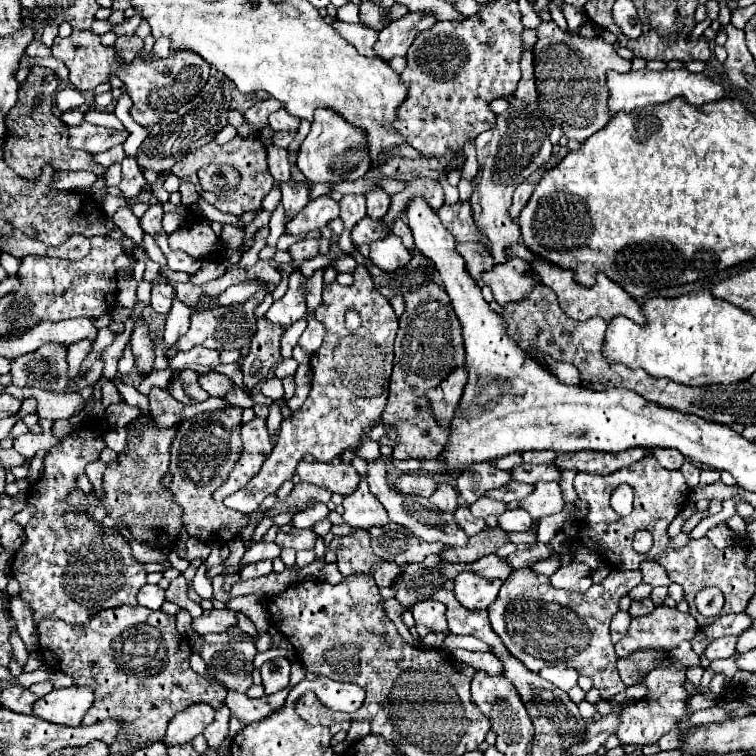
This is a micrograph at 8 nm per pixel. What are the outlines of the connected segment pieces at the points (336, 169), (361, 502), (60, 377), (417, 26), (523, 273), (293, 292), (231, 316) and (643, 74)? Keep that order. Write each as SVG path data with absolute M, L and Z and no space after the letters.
M317 109L311 123L311 133L305 137L299 149L297 165L305 179L311 183L337 183L337 181L355 181L371 169L371 159L367 151L367 141L361 129L347 123L331 109Z
M361 479L355 493L343 497L343 507L345 507L345 513L343 513L345 523L349 523L355 529L368 530L369 527L373 527L371 523L375 523L375 525L389 523L387 511L381 507L379 499L375 495L371 495L365 479Z
M49 341L33 353L11 359L11 383L15 387L37 387L43 391L67 391L75 377L69 377L67 345Z
M407 13L403 19L397 19L383 31L379 31L375 53L387 61L391 61L393 57L405 57L417 31L425 31L433 23L435 19L431 17L431 13Z
M511 259L503 265L495 265L491 271L485 271L483 283L493 289L495 299L503 305L513 303L515 299L523 299L523 295L535 287L537 279L527 261Z
M299 269L293 271L289 277L287 293L271 305L271 309L265 313L267 319L273 323L279 323L283 327L289 327L293 321L301 319L307 311L307 301L305 301L305 295L307 295L305 283L307 281L309 281L309 277L303 275Z
M247 301L243 305L231 305L231 307L217 307L211 311L199 311L191 315L191 327L189 331L177 341L179 351L189 351L195 345L207 347L207 349L243 349L251 343L253 333L257 331L257 319L255 309L259 301Z
M641 69L641 71L627 71L627 73L609 71L607 73L607 89L609 89L607 109L611 113L619 113L619 111L631 113L637 107L667 103L673 97L685 97L691 105L703 105L707 101L715 101L715 99L721 99L725 95L725 91L719 83L713 83L703 73L691 73L687 69L679 69L679 71Z

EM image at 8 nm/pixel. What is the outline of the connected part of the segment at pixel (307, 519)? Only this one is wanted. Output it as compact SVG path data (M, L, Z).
M315 503L313 507L307 507L305 511L299 511L299 515L295 515L291 525L295 525L295 527L313 527L321 519L325 519L325 507L323 505L319 507L319 503Z

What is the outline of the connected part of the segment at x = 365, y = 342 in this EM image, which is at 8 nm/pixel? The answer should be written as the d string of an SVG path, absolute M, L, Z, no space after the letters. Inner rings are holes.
M359 263L353 271L353 277L355 281L349 287L339 283L323 287L323 301L315 309L315 317L329 327L329 333L319 351L311 357L311 393L303 407L281 421L279 443L265 459L261 471L245 487L225 499L229 509L253 513L267 495L275 493L283 481L293 477L299 461L305 457L325 463L331 461L345 447L357 445L357 441L375 427L375 421L381 419L383 407L387 403L393 367L393 339L399 323L389 299L375 289L369 269ZM349 307L355 307L363 319L363 325L357 333L351 333L343 325L345 311Z

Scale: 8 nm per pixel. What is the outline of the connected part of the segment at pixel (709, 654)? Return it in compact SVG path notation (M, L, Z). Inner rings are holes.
M721 637L721 639L715 639L715 641L703 651L703 655L705 655L709 661L733 657L733 655L735 655L735 643L737 643L737 637Z

